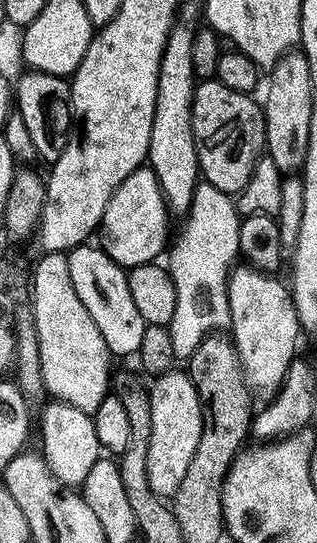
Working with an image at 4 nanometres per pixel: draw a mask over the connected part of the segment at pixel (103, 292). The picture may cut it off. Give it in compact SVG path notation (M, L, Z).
M83 243L65 254L68 263L68 272L72 279L72 286L76 295L80 297L93 322L99 327L104 342L110 348L115 358L126 357L129 353L137 354L141 347L141 340L147 323L140 319L140 311L132 304L132 295L128 291L127 270L114 262L105 249L97 244Z

